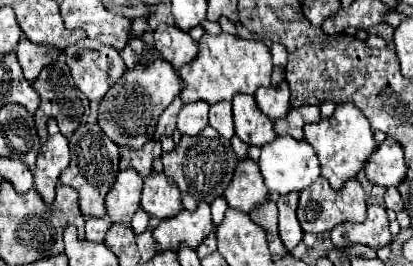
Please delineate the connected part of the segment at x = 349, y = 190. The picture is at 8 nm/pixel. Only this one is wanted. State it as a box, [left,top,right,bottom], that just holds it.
[297,176,367,234]

